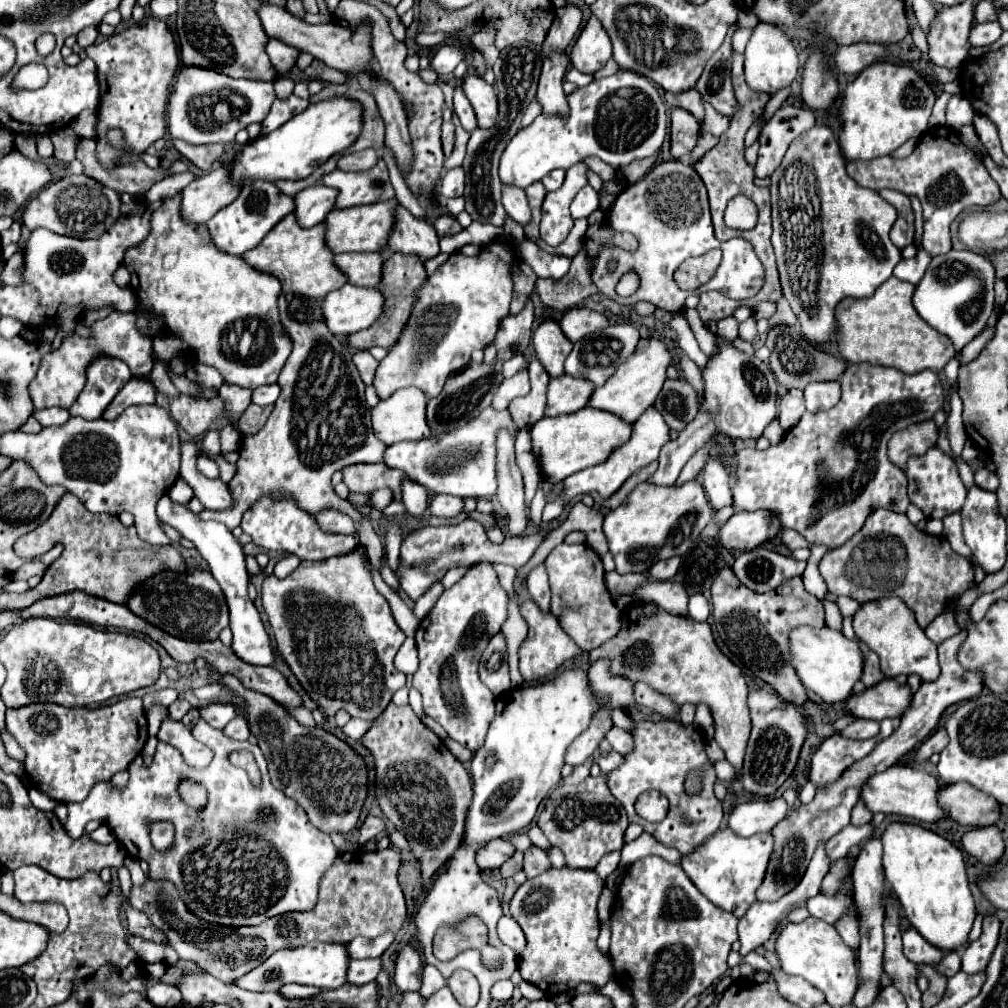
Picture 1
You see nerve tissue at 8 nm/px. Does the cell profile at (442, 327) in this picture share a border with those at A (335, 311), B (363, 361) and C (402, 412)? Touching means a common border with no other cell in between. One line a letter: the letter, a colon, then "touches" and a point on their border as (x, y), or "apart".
A: apart
B: touches (374, 373)
C: touches (407, 386)

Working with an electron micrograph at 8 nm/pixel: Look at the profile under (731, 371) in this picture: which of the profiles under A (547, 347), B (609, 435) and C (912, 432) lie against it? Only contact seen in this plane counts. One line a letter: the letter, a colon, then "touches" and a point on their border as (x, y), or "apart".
A: apart
B: apart
C: apart

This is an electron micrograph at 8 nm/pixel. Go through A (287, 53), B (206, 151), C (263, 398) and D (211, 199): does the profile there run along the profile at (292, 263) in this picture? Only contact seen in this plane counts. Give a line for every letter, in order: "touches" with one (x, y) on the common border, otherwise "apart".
A: apart
B: apart
C: touches (279, 393)
D: apart

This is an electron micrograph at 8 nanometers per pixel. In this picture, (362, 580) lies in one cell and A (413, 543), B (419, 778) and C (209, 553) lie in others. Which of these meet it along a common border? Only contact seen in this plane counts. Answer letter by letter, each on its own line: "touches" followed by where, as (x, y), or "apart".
A: apart
B: touches (381, 712)
C: touches (268, 630)

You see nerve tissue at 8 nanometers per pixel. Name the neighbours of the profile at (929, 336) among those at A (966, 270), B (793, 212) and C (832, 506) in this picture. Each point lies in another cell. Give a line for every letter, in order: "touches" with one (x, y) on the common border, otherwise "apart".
A: touches (933, 328)
B: touches (853, 297)
C: touches (893, 367)

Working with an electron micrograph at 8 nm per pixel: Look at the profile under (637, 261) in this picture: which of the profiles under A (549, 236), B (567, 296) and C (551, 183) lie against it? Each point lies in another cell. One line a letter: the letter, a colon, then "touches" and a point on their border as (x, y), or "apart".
A: apart
B: touches (592, 279)
C: apart

